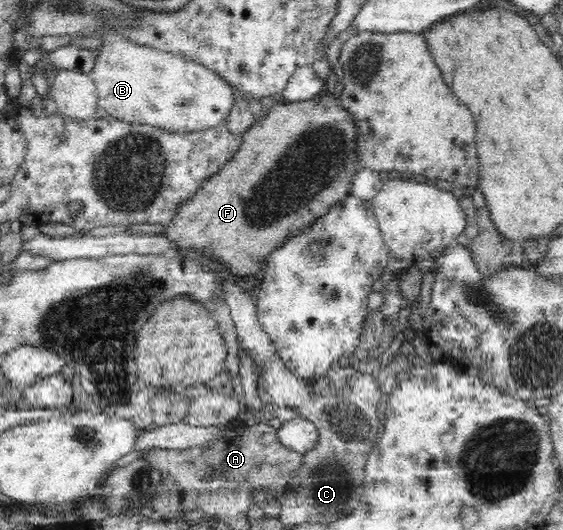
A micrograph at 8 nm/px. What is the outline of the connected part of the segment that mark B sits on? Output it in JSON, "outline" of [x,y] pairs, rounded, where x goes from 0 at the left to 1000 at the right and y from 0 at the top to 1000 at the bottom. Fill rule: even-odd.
{"outline":[[[194,58],[181,75],[183,92],[160,143],[172,166],[174,198],[192,217],[302,247],[355,247],[407,221],[421,174],[384,136],[323,102],[243,89],[206,58]]]}

